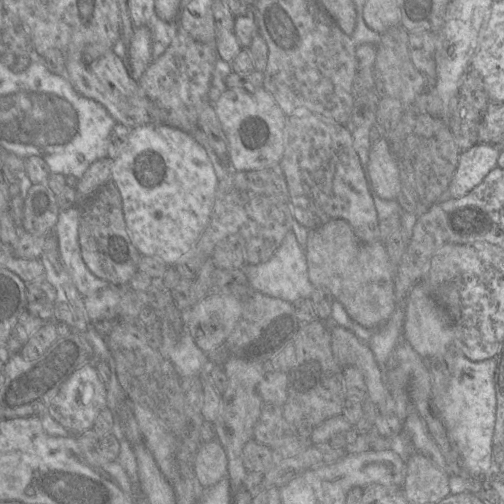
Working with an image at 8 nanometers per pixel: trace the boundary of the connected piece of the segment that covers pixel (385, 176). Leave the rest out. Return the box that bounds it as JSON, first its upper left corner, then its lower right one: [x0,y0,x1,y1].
[367,138,399,200]

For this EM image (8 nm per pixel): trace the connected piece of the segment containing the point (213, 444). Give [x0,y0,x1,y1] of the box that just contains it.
[194,439,227,488]

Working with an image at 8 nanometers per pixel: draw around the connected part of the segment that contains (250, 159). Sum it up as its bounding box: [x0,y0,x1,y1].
[214,87,286,171]

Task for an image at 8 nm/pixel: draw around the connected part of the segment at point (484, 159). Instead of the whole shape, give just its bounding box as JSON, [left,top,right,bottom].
[436,143,499,203]

